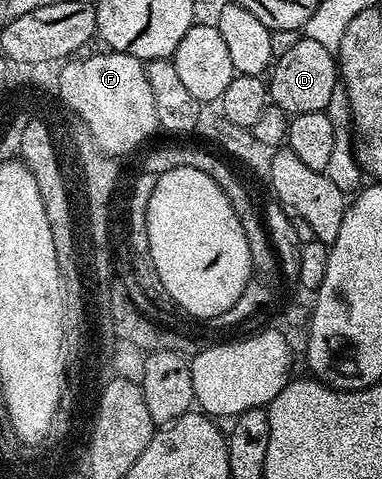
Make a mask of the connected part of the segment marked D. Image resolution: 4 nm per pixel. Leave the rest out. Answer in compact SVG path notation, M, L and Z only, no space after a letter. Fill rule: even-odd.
M295 39L282 57L273 61L268 72L268 100L290 116L324 112L335 88L340 85L340 69L335 53L324 50L320 42Z

